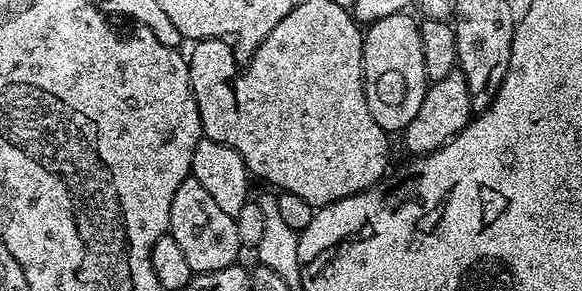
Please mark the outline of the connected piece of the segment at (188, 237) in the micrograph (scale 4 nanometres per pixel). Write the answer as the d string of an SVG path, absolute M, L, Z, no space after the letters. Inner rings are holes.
M186 177L184 183L176 187L176 195L172 195L168 233L180 246L180 252L185 255L191 274L220 271L239 260L240 246L234 218L212 200L212 195L208 195L206 188L201 183L196 183L194 177Z

